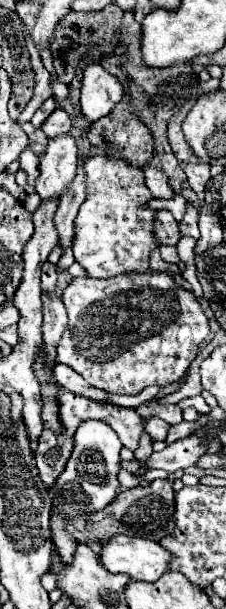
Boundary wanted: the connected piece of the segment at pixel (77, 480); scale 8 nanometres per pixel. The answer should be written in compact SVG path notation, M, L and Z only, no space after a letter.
M86 420L76 430L74 452L68 460L66 470L58 476L54 486L48 490L48 496L64 516L68 518L88 518L94 512L110 506L120 494L118 472L122 470L122 442L118 434L100 420Z

